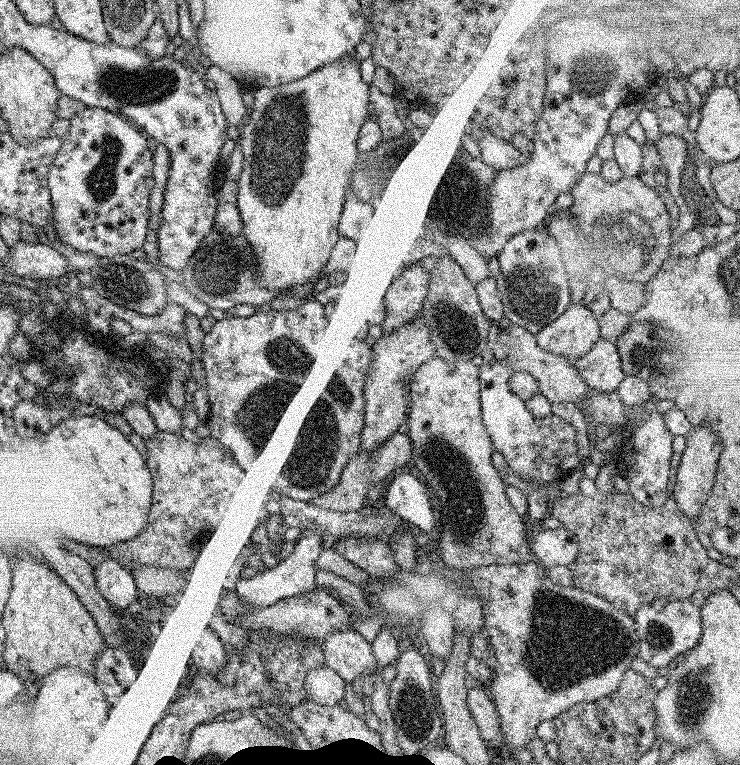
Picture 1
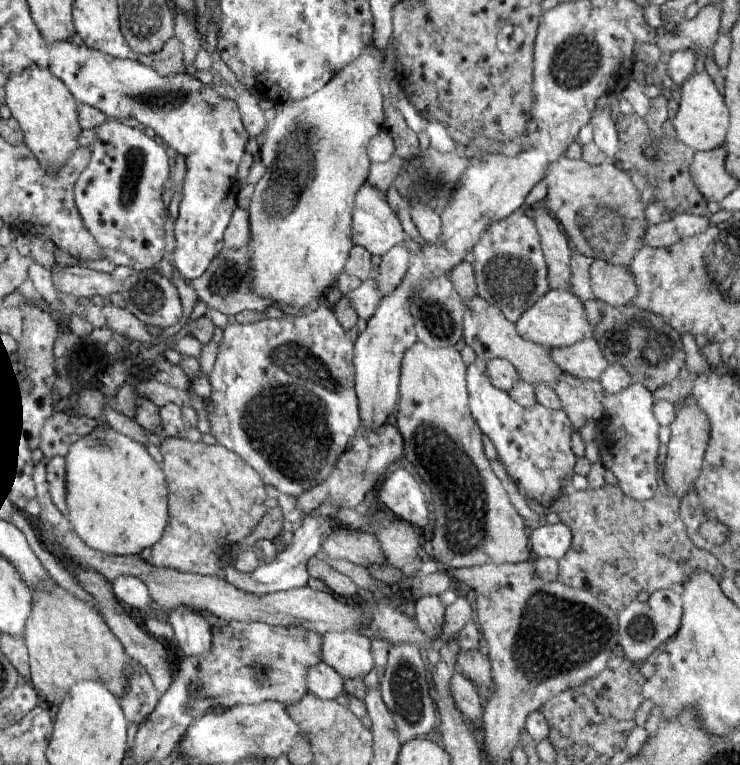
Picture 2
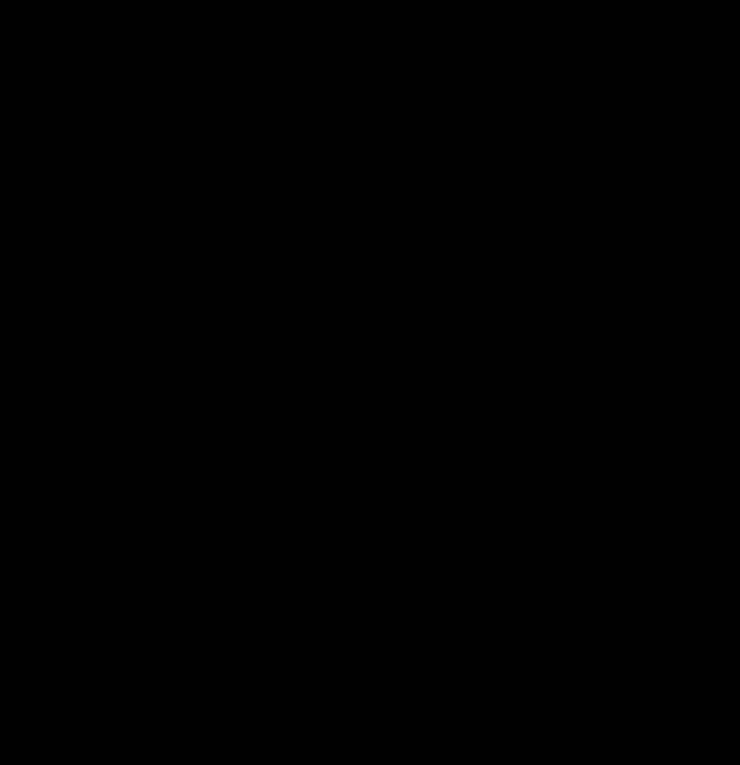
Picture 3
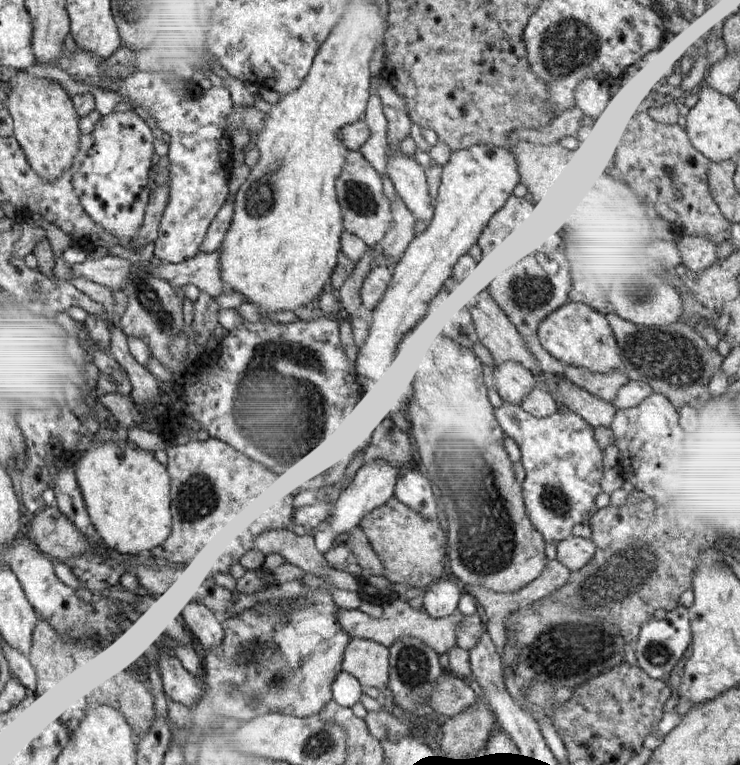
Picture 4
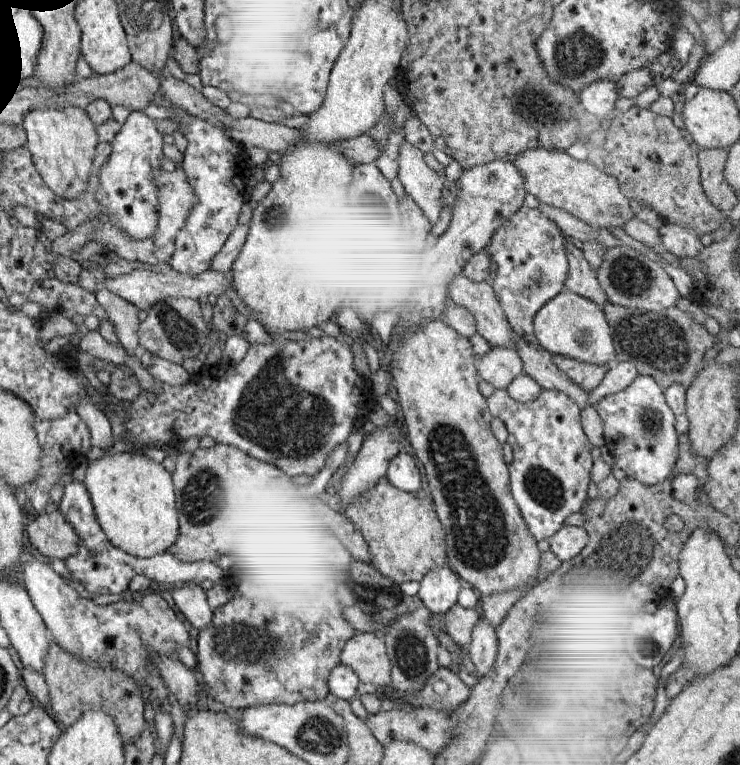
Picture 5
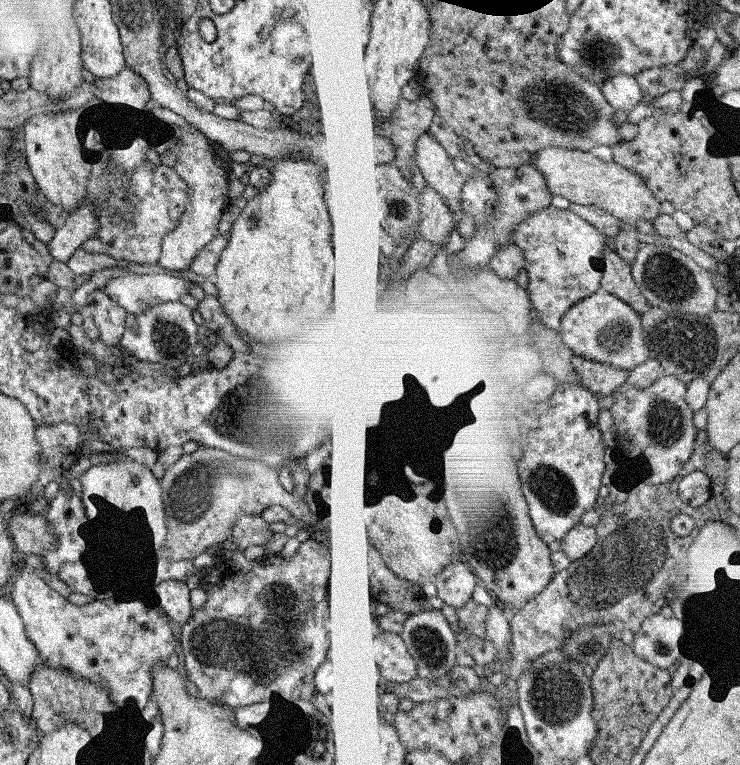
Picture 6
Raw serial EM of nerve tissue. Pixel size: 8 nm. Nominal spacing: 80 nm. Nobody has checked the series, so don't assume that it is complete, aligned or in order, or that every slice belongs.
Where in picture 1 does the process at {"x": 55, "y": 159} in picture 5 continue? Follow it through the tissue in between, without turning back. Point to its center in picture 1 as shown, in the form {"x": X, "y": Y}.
{"x": 26, "y": 93}

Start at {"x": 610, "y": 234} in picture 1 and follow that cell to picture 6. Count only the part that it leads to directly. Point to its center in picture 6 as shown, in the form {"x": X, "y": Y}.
{"x": 581, "y": 177}

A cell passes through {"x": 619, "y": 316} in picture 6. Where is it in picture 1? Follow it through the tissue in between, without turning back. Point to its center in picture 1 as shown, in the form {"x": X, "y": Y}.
{"x": 573, "y": 334}

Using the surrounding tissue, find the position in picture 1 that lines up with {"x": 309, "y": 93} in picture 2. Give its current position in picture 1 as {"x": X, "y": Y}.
{"x": 290, "y": 82}

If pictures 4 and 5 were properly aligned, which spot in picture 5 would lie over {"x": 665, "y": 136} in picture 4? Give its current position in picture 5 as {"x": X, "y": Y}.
{"x": 656, "y": 127}

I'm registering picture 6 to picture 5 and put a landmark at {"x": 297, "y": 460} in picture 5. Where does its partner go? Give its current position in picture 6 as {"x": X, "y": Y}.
{"x": 280, "y": 461}

